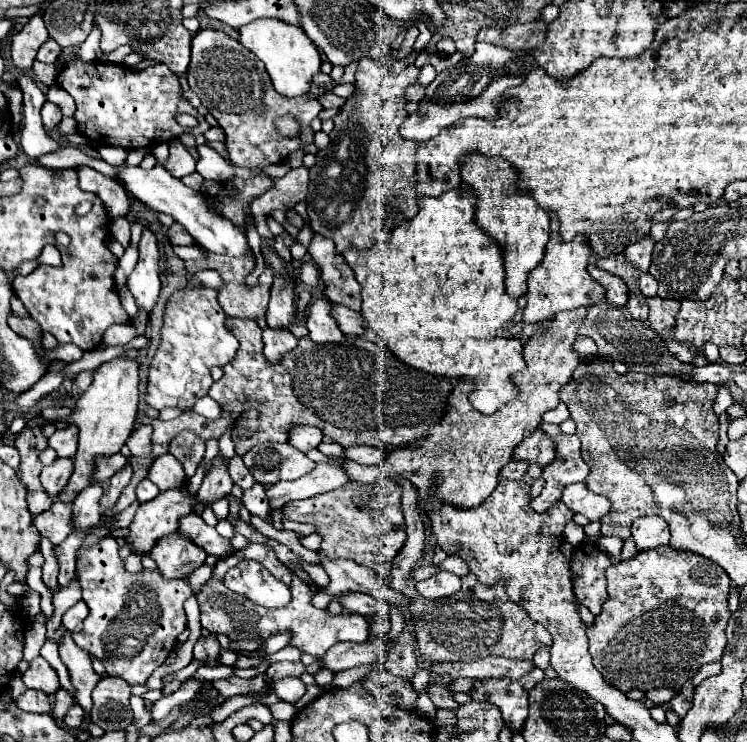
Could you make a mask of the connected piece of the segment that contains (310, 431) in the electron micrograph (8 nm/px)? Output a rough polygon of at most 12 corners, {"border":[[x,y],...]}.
{"border":[[296,426],[288,444],[308,452],[322,442],[318,428]]}

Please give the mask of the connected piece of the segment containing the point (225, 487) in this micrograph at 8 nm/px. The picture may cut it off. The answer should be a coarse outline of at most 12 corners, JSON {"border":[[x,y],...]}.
{"border":[[214,458],[198,490],[198,506],[208,508],[232,490],[228,464]]}

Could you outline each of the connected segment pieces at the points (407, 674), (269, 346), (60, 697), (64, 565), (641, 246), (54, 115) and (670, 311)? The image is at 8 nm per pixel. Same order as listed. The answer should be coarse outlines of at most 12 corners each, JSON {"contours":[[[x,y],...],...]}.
{"contours":[[[404,630],[384,668],[412,682],[416,674],[416,638]],[[262,330],[264,354],[276,362],[284,352],[296,348],[290,330]],[[60,686],[54,702],[54,716],[62,722],[74,702],[72,694]],[[102,521],[86,530],[71,533],[54,548],[58,554],[60,586],[76,574],[76,550]],[[654,240],[630,244],[624,254],[640,272],[648,272]],[[52,102],[42,108],[42,124],[52,130],[62,120],[60,108]],[[654,296],[650,326],[656,332],[674,328],[680,302]]]}

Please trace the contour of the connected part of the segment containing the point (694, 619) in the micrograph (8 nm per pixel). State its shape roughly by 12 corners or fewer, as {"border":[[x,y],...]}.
{"border":[[660,546],[606,570],[588,630],[622,692],[720,660],[730,578]]}

